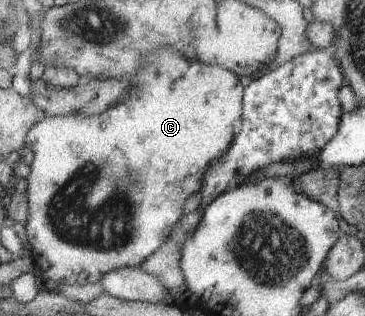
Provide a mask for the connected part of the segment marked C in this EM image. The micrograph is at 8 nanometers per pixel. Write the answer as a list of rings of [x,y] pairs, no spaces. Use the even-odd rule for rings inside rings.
[[[162,48],[154,54],[154,58],[148,58],[148,62],[146,62],[146,66],[142,66],[142,74],[138,74],[138,78],[140,78],[138,82],[136,82],[136,78],[129,80],[131,85],[136,86],[136,90],[126,98],[126,102],[118,102],[118,106],[112,106],[104,114],[88,116],[76,113],[70,116],[47,116],[42,124],[37,124],[30,130],[28,146],[35,152],[35,161],[31,165],[31,173],[27,177],[30,220],[28,220],[26,228],[28,228],[28,238],[33,246],[32,254],[36,264],[44,270],[44,274],[39,278],[42,289],[50,291],[58,284],[74,286],[77,284],[78,278],[82,278],[82,272],[88,272],[91,283],[98,283],[106,278],[106,274],[113,273],[114,270],[142,267],[145,260],[152,257],[169,240],[171,233],[185,215],[186,202],[194,194],[201,192],[202,186],[205,186],[206,172],[216,162],[225,158],[235,143],[235,137],[245,113],[245,87],[236,72],[221,65],[190,60],[176,48]]]

